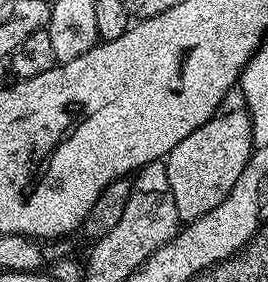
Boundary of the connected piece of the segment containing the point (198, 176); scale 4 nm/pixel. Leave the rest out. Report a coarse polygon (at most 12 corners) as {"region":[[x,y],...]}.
{"region":[[243,108],[166,158],[181,222],[214,211],[252,158]]}

